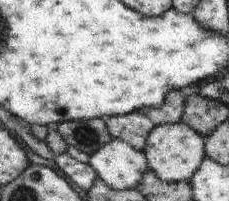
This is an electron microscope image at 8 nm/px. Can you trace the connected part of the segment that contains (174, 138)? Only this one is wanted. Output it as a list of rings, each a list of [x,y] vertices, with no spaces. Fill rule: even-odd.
[[[182,121],[179,123],[159,124],[149,132],[143,152],[147,157],[150,170],[162,181],[167,183],[189,182],[206,157],[205,139],[206,137],[203,137]]]

